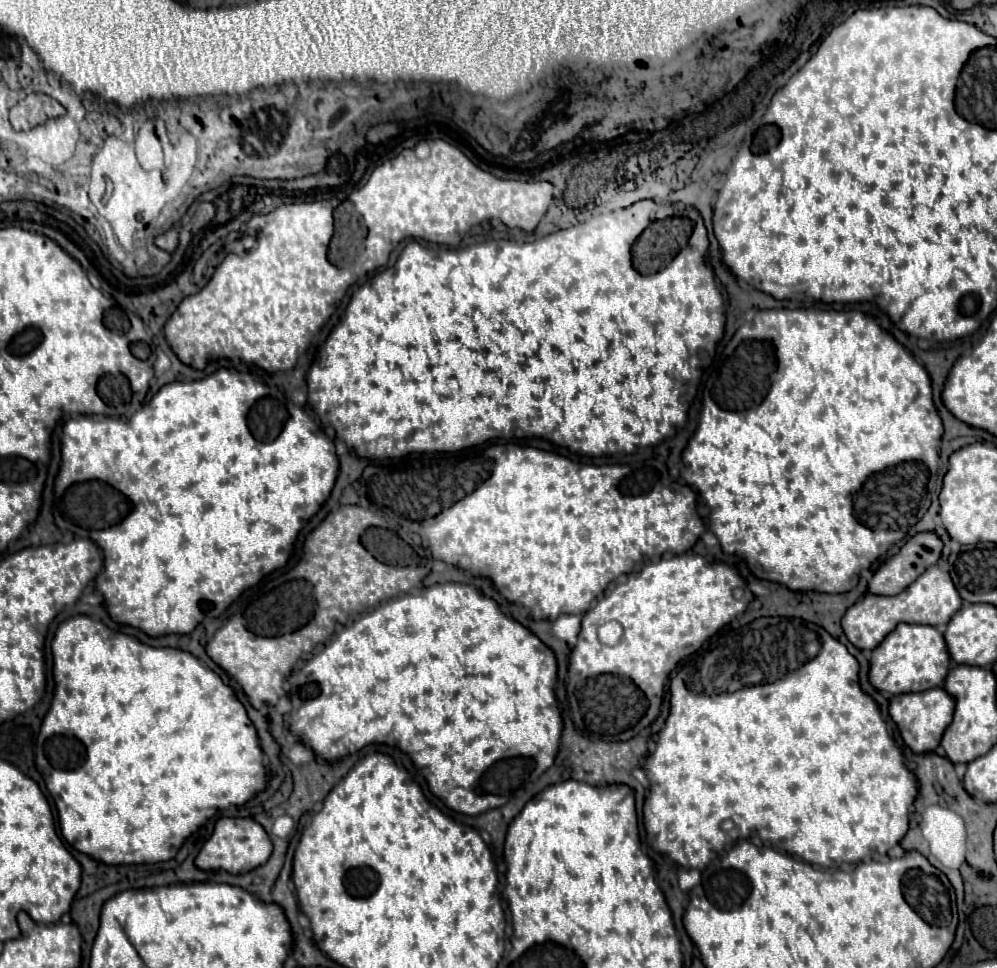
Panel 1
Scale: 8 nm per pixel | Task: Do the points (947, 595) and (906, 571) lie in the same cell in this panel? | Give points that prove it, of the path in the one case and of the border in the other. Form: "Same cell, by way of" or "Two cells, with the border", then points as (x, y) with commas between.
Two cells, with the border (868, 591), (881, 596), (895, 596), (895, 594), (899, 594), (899, 592), (902, 592), (907, 586), (915, 582), (929, 566), (939, 565)

